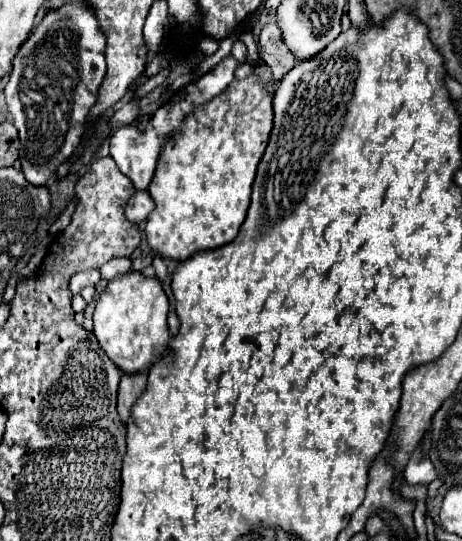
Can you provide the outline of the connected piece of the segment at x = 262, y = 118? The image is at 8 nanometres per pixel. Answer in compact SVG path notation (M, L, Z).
M264 62L254 64L252 74L248 74L244 80L230 82L228 90L218 94L218 98L206 102L206 106L196 106L172 134L170 142L166 142L166 146L160 150L160 160L148 186L148 194L156 208L146 220L146 238L156 254L182 262L200 250L220 248L236 238L246 218L256 168L268 146L268 136L274 124L274 94L266 90L266 82L270 82L270 78L272 70Z

